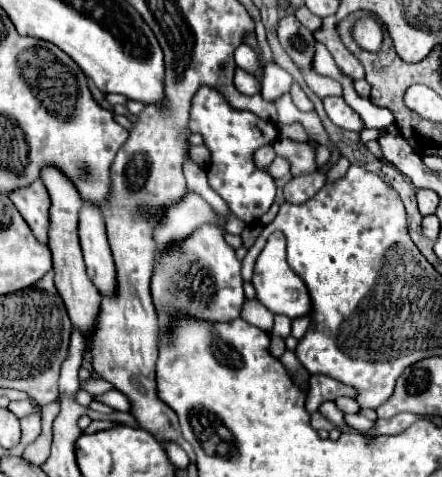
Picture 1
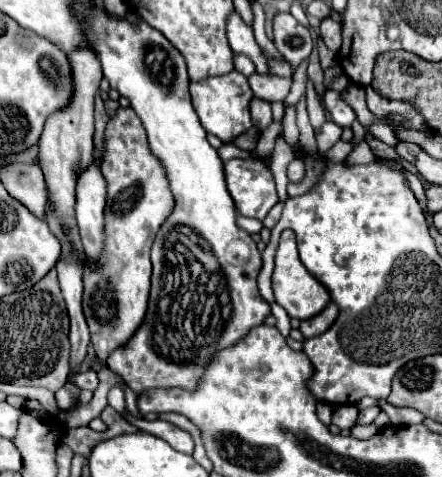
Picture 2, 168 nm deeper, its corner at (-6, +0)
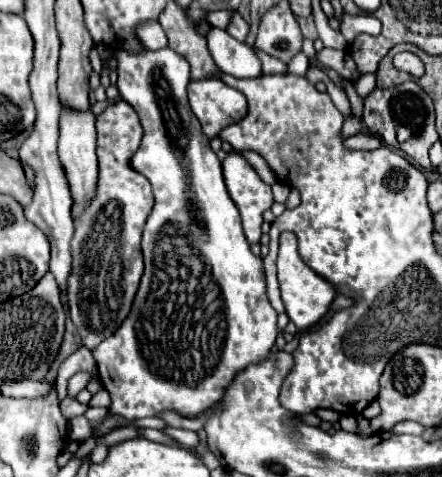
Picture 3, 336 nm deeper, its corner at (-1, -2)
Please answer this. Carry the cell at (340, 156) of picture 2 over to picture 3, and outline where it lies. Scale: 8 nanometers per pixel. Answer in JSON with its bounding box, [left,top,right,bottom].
[346,132,382,150]

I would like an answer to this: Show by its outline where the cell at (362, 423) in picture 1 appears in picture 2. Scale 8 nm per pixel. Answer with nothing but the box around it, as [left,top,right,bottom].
[333,406,359,428]

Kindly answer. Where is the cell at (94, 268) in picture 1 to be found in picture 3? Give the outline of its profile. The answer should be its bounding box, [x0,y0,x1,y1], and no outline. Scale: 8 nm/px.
[58,108,98,216]

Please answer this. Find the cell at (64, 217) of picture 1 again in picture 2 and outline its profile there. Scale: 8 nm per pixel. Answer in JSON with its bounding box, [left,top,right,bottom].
[39,50,103,266]

